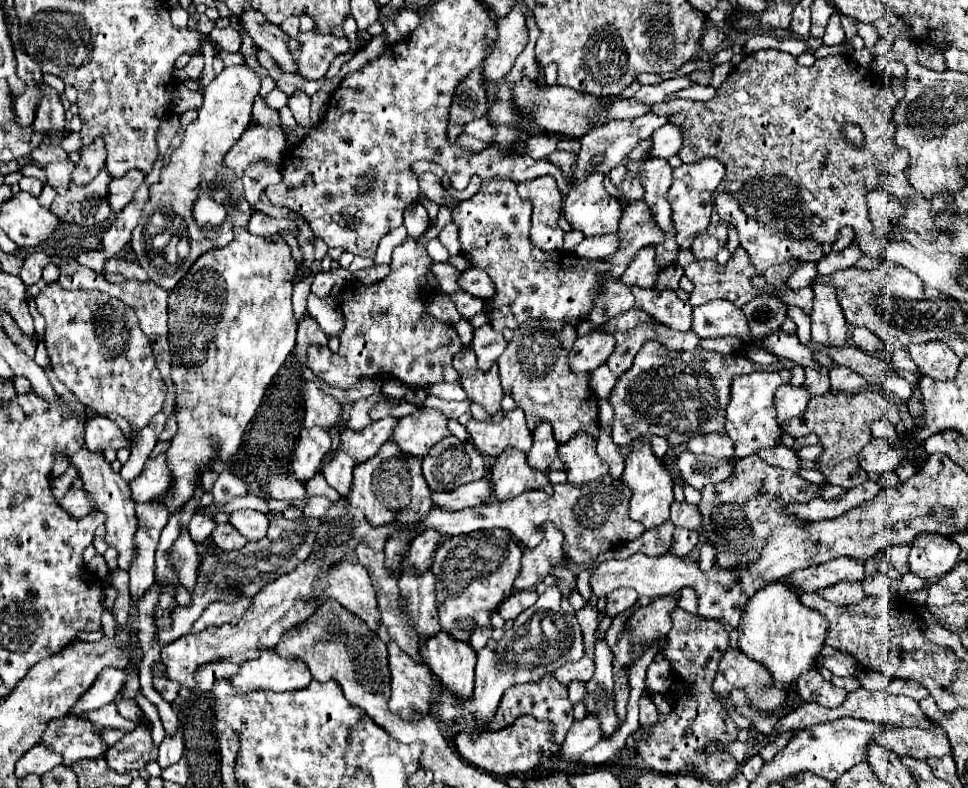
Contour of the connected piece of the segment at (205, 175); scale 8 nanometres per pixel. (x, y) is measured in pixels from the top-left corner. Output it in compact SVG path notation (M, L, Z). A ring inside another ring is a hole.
M242 62L242 66L224 68L210 82L210 86L206 86L204 104L198 110L198 118L186 126L184 142L172 154L170 164L162 168L160 182L152 184L152 186L158 186L158 190L152 190L152 192L158 192L158 200L154 196L154 204L144 208L142 220L132 232L130 246L138 254L138 262L148 272L150 280L168 292L190 270L190 266L196 262L198 256L202 256L206 250L214 246L226 246L226 242L232 240L232 228L234 228L232 222L230 226L218 226L214 230L204 230L204 226L196 224L192 210L200 194L216 188L224 180L230 180L230 182L234 180L230 172L222 168L220 164L222 164L224 154L234 146L234 142L238 142L242 132L248 128L250 118L252 118L252 104L260 92L260 84L262 84L262 78L246 62ZM162 234L168 234L168 236L176 234L178 238L184 238L184 236L190 238L192 242L190 258L160 256L160 252L164 250L158 246L156 238Z

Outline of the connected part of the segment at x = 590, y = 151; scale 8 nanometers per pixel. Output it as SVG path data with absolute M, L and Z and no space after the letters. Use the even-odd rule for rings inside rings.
M644 114L644 116L634 118L634 120L626 120L626 122L614 120L614 122L608 122L606 126L598 126L598 128L590 130L590 132L584 134L582 140L580 140L580 142L582 142L582 150L578 152L578 160L576 160L574 166L572 166L572 174L574 174L572 178L578 180L578 182L582 182L582 180L588 178L588 174L590 174L592 170L602 172L602 174L608 174L612 168L616 168L618 164L622 164L622 162L630 156L630 152L638 146L638 142L650 138L650 134L652 134L656 128L660 128L662 124L666 124L666 122L668 122L666 116ZM596 156L602 158L600 164L594 164L594 162L592 162Z

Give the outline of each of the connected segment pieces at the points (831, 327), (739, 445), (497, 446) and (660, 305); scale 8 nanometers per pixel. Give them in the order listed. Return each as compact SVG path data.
M814 284L814 310L812 310L812 340L820 346L842 348L848 342L850 326L844 320L842 308L836 300L834 288Z
M782 368L778 372L752 372L734 378L730 404L726 410L726 432L736 444L736 456L744 458L754 454L760 448L776 444L776 438L782 434L782 428L774 420L774 392L778 386L790 382L790 370Z
M520 408L504 412L504 420L500 424L470 420L466 430L470 432L474 446L490 458L498 458L498 454L508 446L520 452L530 452L532 448L532 432L528 430L524 412Z
M632 288L632 294L636 296L636 306L650 312L658 322L668 324L668 326L678 328L678 330L690 330L692 304L688 300L680 300L670 290L656 294L650 288L648 290Z

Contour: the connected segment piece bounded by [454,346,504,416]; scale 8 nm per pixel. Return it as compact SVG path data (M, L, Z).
M464 346L454 356L454 368L460 374L460 386L464 388L468 398L480 404L490 416L494 416L500 410L500 402L504 398L498 368L492 366L490 372L482 374L476 366L476 354L470 346Z

